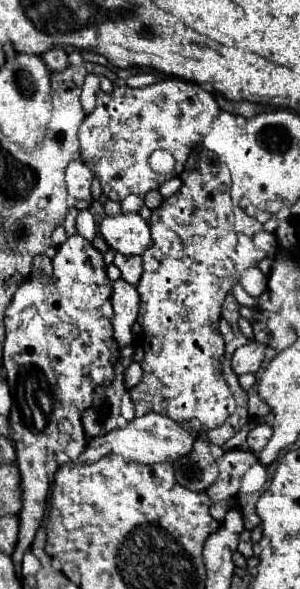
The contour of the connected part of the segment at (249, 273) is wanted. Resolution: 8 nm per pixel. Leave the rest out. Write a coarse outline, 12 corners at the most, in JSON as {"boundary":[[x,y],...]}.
{"boundary":[[249,267],[241,285],[251,297],[267,289],[267,277],[257,267]]}

